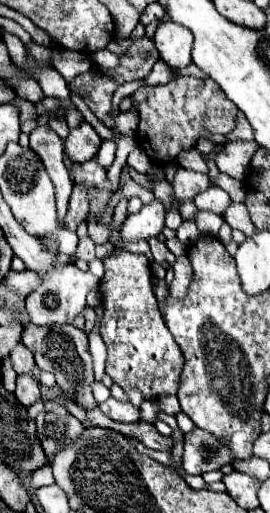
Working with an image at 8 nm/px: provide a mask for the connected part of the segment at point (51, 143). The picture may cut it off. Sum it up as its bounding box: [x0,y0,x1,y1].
[29,123,73,219]

